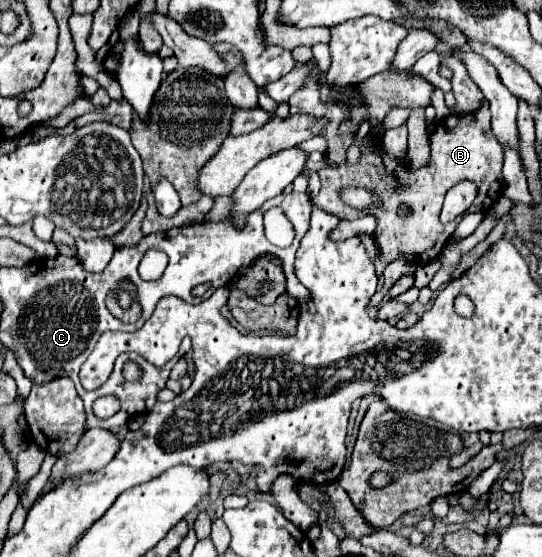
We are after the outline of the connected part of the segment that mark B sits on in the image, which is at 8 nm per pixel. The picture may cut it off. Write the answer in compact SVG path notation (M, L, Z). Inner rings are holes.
M306 81L304 89L300 89L298 93L294 93L290 97L290 113L308 113L308 115L314 115L314 117L328 117L328 125L324 129L324 137L328 139L328 151L324 155L324 159L328 163L340 163L340 169L320 169L318 175L320 175L320 181L322 181L322 187L320 187L320 193L316 199L330 199L330 193L340 193L340 185L360 185L360 187L368 187L370 191L374 191L380 199L382 199L382 205L378 205L376 209L372 209L370 213L374 213L378 217L378 229L376 229L376 241L378 241L378 247L380 247L380 259L376 261L376 271L378 271L378 277L382 277L382 271L386 267L386 263L394 261L394 259L406 259L410 263L428 263L428 261L434 261L438 257L438 253L442 251L444 243L448 241L450 237L450 225L442 225L440 223L440 207L442 207L442 201L444 201L444 195L446 191L458 183L460 179L470 179L478 185L478 197L474 199L470 211L488 211L494 203L496 197L500 197L502 193L502 163L504 163L504 149L500 147L498 139L492 135L492 129L490 129L490 115L488 111L474 111L474 113L468 113L468 115L448 115L446 119L442 119L438 123L438 127L432 131L430 135L430 149L432 149L432 157L430 157L430 163L426 169L418 169L418 171L408 171L404 167L404 163L398 163L398 161L392 161L386 151L382 147L378 149L372 149L368 147L368 141L370 137L366 137L360 145L362 149L362 161L356 163L356 165L346 165L346 149L352 145L354 137L338 137L338 123L344 121L348 117L348 109L340 103L324 103L320 101L320 95L318 95L318 83L316 81ZM400 203L408 203L412 207L412 217L408 219L402 219L398 217L396 209Z

